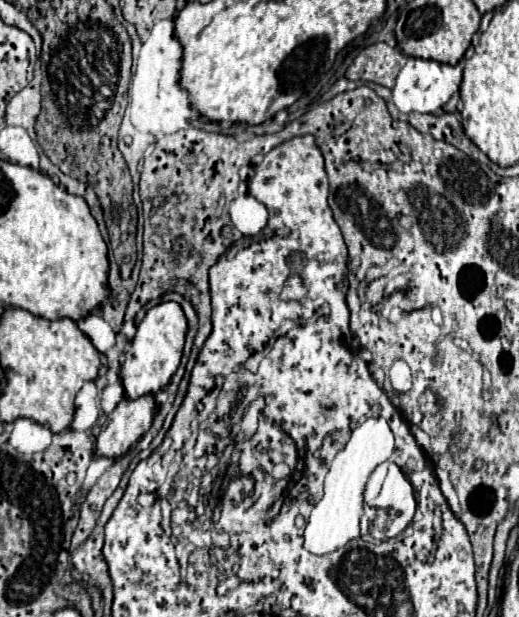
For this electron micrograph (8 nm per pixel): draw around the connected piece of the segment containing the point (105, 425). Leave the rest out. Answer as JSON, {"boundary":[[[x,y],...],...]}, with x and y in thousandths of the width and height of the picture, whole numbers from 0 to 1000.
{"boundary":[[[274,642],[266,648],[239,645],[193,690],[181,720],[185,739],[235,742],[289,694],[297,668],[297,642]]]}

